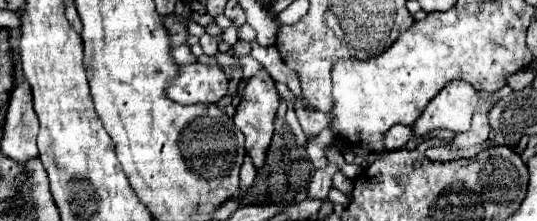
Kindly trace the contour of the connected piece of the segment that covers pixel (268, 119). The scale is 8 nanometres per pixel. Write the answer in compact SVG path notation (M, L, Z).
M262 70L256 76L252 76L250 82L246 84L246 88L242 92L242 102L238 104L236 114L234 114L234 124L246 136L246 152L252 158L252 164L256 166L256 170L262 168L266 162L266 152L268 152L268 146L274 136L274 118L276 118L278 102L280 102L280 96L276 92L274 80L268 76L266 70Z

